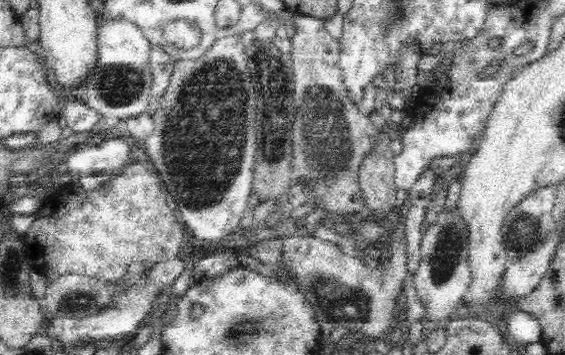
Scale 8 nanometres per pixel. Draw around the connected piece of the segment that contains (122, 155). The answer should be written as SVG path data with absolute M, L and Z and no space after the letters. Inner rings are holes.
M113 137L99 145L85 143L75 153L65 157L69 173L77 183L81 177L91 177L99 173L111 173L117 167L125 167L131 163L131 147L125 139Z

